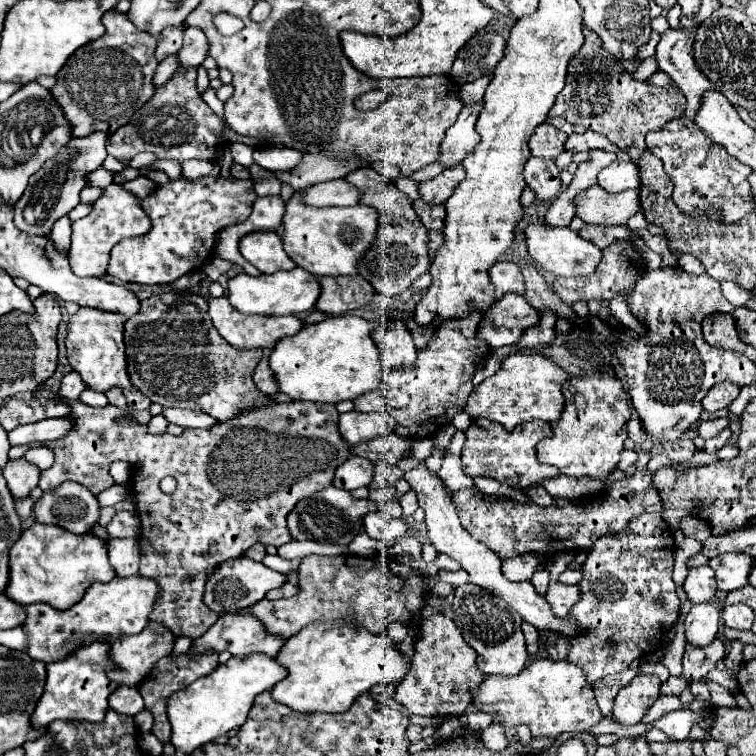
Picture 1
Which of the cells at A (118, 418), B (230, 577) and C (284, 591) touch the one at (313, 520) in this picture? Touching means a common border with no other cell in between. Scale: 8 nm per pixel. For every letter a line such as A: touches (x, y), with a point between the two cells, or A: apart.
A: touches (297, 504)
B: apart
C: apart

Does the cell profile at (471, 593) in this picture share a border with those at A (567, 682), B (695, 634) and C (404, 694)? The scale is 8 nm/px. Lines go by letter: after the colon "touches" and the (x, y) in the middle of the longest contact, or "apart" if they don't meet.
A: touches (509, 675)
B: apart
C: touches (468, 644)

